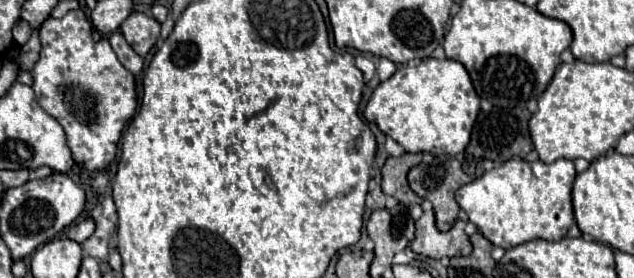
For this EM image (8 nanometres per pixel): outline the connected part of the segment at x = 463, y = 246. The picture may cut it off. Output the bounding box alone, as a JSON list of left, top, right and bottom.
[411,212,471,258]

